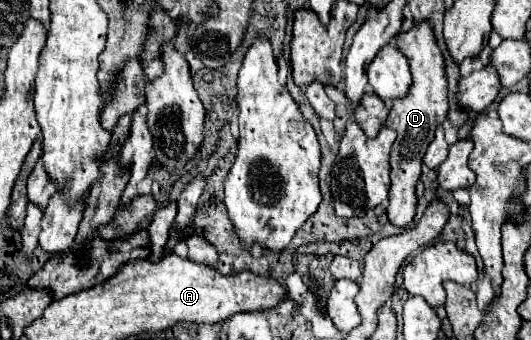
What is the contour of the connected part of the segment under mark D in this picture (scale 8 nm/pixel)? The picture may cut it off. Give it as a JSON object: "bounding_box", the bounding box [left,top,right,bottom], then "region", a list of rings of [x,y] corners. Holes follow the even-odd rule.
{"bounding_box":[386,24,448,228],"region":[[[418,24],[410,32],[400,34],[396,38],[396,46],[408,58],[408,64],[412,70],[412,86],[402,100],[392,100],[392,108],[386,120],[386,126],[396,130],[398,134],[392,146],[392,156],[390,156],[392,188],[388,196],[390,204],[386,208],[386,216],[390,224],[404,228],[414,220],[414,214],[416,214],[416,184],[420,180],[422,158],[430,170],[436,170],[448,156],[444,130],[442,126],[438,126],[448,116],[448,88],[446,88],[446,76],[444,76],[444,58],[436,44],[430,24]],[[434,130],[436,130],[436,138],[434,138]]]}

